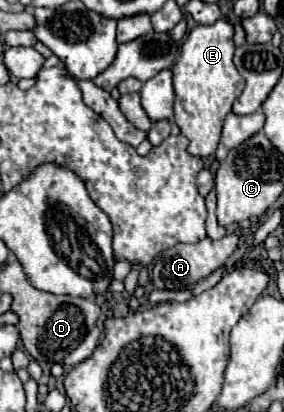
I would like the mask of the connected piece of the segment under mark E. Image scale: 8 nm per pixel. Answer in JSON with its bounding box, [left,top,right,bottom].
[173,19,245,157]

